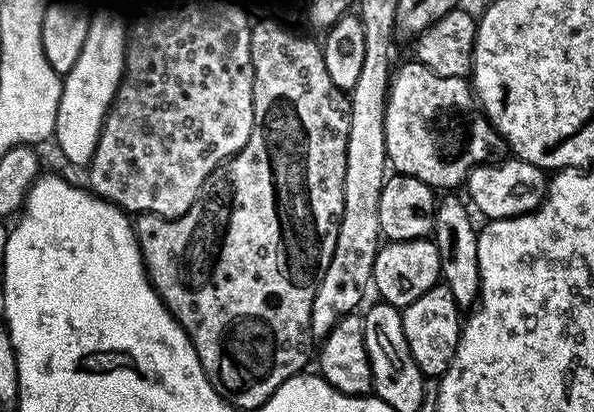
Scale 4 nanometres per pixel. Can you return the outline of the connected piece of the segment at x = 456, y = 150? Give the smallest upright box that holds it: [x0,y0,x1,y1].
[386,62,504,190]

